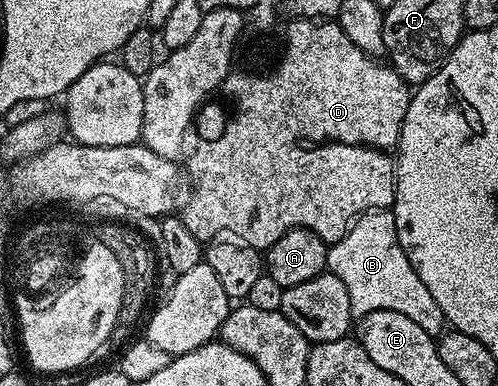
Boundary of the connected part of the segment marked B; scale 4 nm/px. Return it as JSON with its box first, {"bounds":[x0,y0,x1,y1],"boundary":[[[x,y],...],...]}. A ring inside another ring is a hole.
{"bounds":[326,208,445,337],"boundary":[[[373,208],[351,221],[347,233],[327,249],[326,271],[332,272],[345,285],[349,294],[352,317],[358,318],[373,310],[397,310],[425,330],[438,337],[444,331],[445,321],[441,306],[433,302],[433,294],[425,290],[425,282],[417,278],[417,270],[405,258],[401,242],[397,242],[397,222],[394,211]]]}

